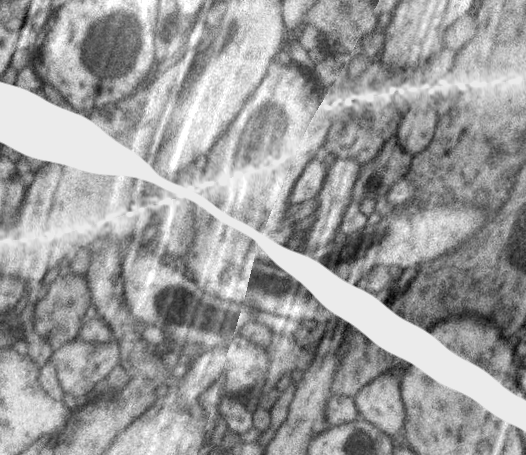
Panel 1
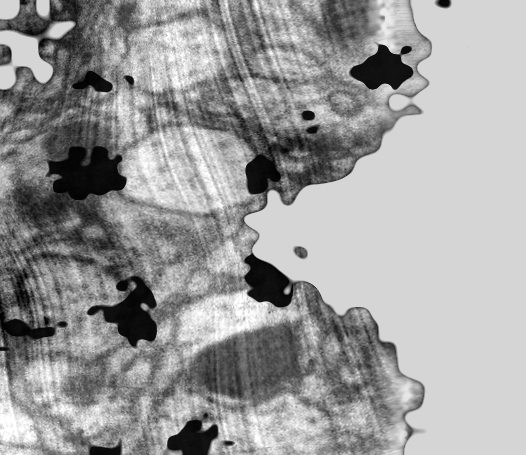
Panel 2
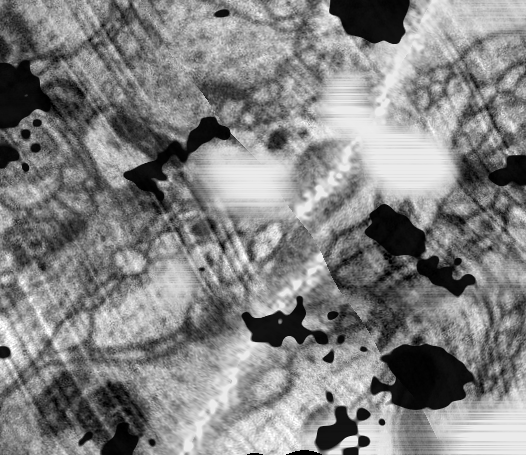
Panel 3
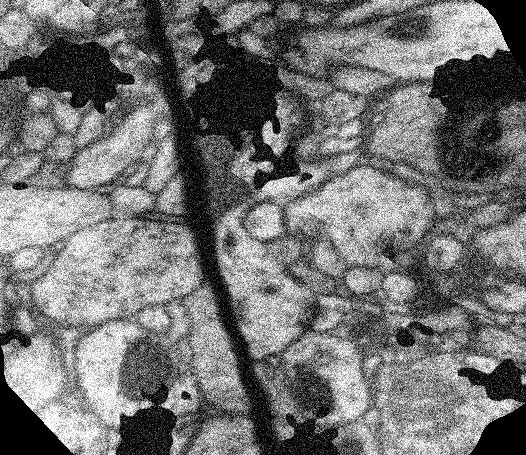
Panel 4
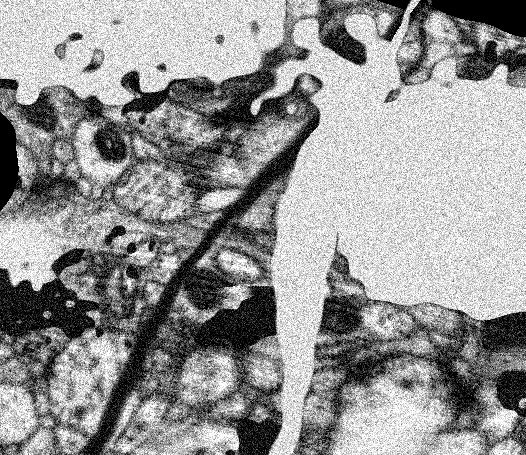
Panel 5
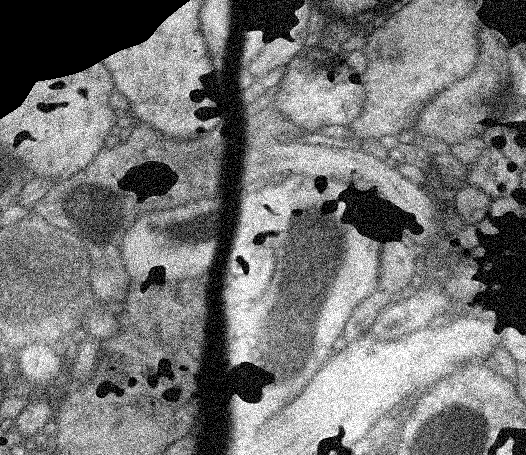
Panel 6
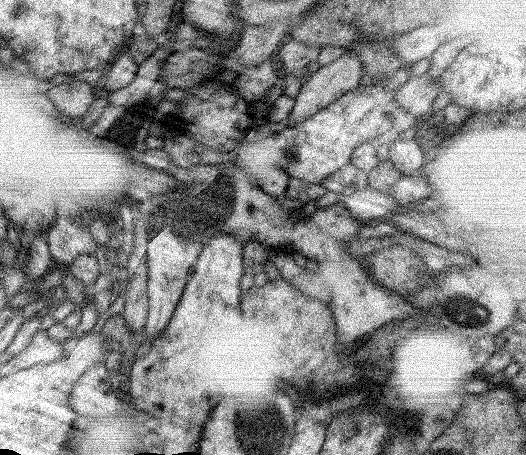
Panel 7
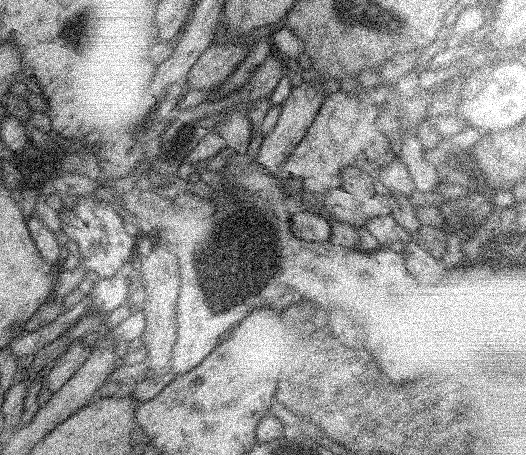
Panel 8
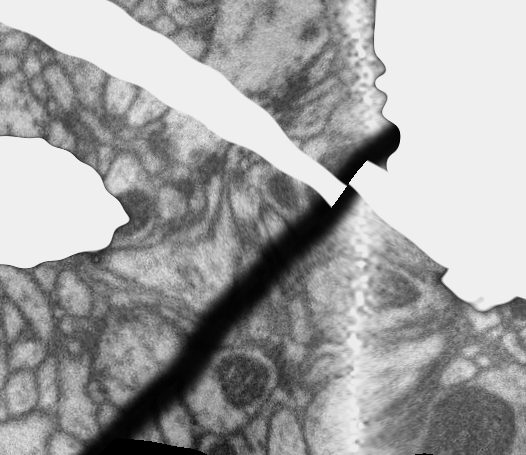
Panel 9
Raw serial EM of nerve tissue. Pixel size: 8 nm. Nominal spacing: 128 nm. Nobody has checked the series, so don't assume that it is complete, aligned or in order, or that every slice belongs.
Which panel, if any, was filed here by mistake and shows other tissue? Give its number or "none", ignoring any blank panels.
2

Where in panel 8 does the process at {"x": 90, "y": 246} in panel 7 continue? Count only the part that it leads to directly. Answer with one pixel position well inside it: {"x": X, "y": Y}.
{"x": 106, "y": 296}

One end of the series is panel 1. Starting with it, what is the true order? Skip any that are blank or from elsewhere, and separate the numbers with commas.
1, 6, 3, 4, 8, 7, 5, 9

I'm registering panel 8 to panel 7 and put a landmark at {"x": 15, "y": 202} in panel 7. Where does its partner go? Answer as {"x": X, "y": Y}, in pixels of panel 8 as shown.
{"x": 86, "y": 253}

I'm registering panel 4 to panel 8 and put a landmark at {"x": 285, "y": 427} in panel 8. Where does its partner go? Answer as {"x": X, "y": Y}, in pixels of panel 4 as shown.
{"x": 170, "y": 321}

